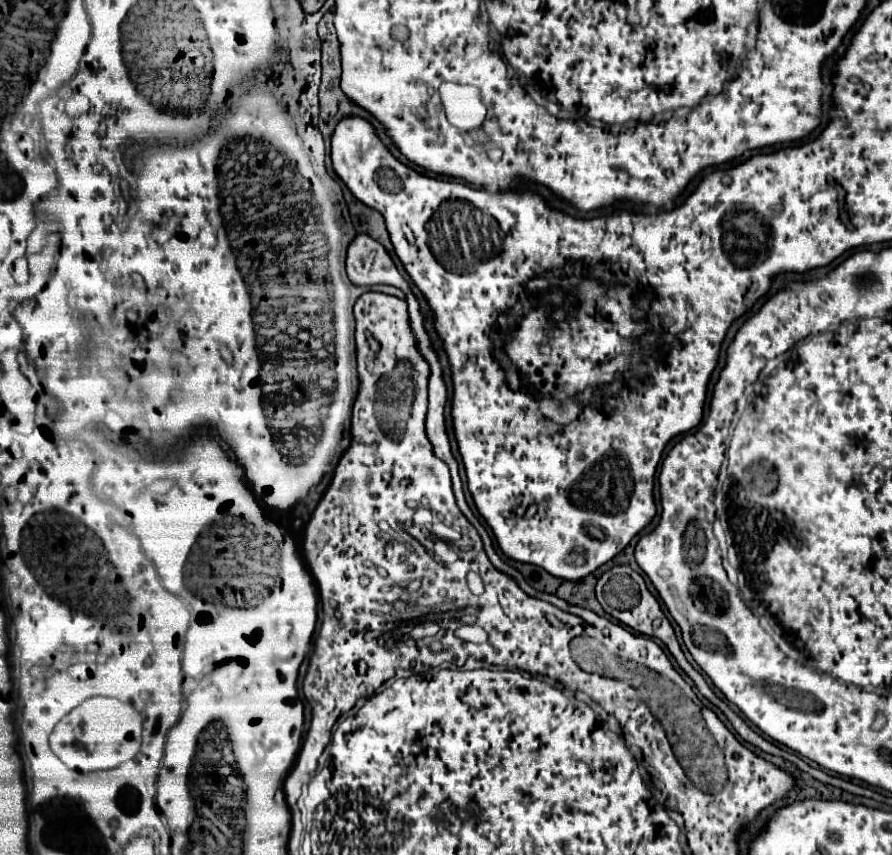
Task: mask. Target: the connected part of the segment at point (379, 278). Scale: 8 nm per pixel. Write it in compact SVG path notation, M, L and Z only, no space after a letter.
M357 235L347 249L347 275L357 287L393 285L397 289L409 287L397 271L385 247L369 235Z

